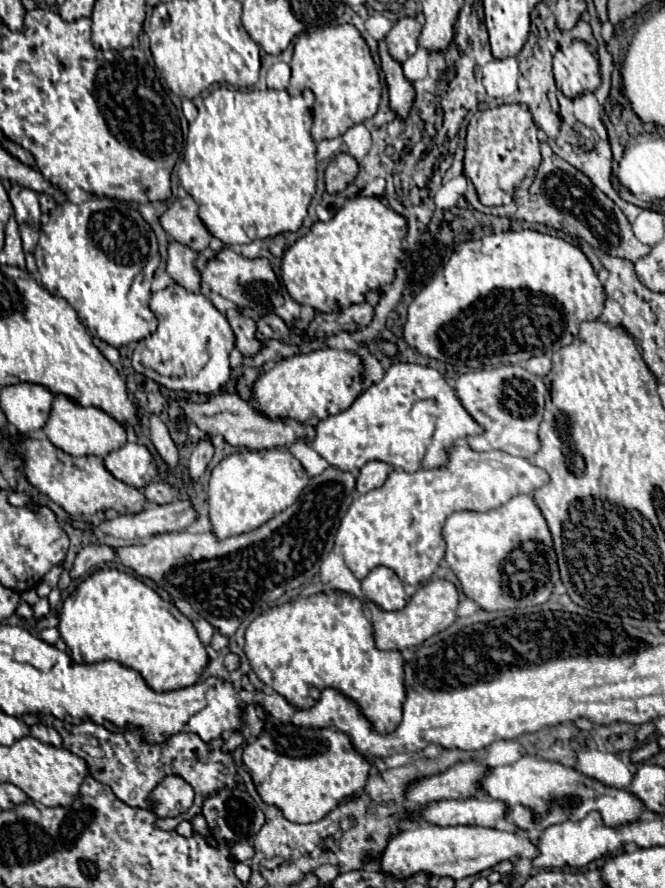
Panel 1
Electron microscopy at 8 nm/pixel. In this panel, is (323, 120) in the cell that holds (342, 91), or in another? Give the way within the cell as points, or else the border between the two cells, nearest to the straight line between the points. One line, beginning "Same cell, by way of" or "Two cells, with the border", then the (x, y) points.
Same cell, by way of (333, 116)

